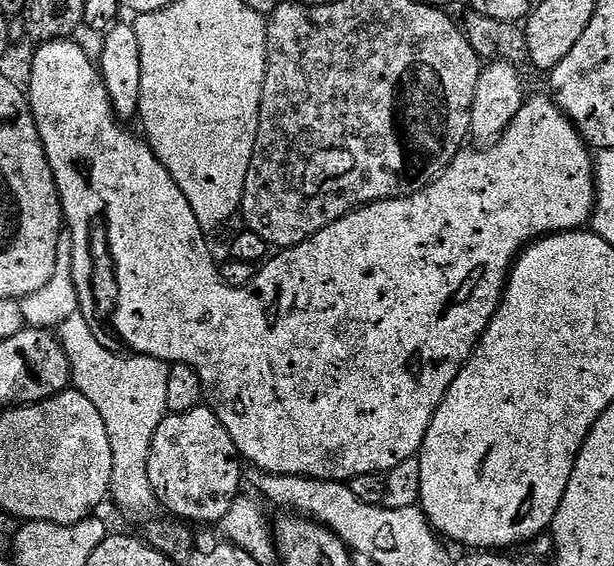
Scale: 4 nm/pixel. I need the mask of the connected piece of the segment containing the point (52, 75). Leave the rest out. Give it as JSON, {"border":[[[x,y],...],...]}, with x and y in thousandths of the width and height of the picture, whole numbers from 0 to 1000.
{"border":[[[112,67],[85,69],[64,81],[68,85],[57,94],[49,111],[46,173],[65,249],[75,265],[75,283],[91,320],[111,422],[114,415],[111,442],[116,451],[117,491],[129,518],[129,551],[153,585],[156,602],[179,615],[179,585],[173,585],[173,472],[179,472],[179,458],[173,458],[173,380],[179,380],[179,443],[186,443],[186,465],[192,465],[192,535],[186,535],[186,542],[192,542],[192,557],[186,557],[186,571],[192,571],[199,599],[205,599],[205,606],[218,606],[220,627],[265,634],[274,645],[313,645],[329,675],[334,710],[349,724],[365,758],[371,758],[371,772],[378,772],[389,806],[406,823],[445,839],[500,839],[505,846],[570,850],[575,839],[609,839],[614,832],[630,836],[655,814],[679,806],[687,795],[697,751],[725,701],[726,689],[752,647],[764,638],[779,601],[792,587],[792,576],[811,551],[811,537],[818,532],[837,459],[871,422],[910,408],[940,408],[963,392],[974,350],[967,313],[969,276],[948,247],[948,237],[935,216],[902,184],[894,166],[884,164],[865,175],[862,170],[852,180],[821,237],[800,251],[793,267],[748,267],[744,277],[720,300],[720,307],[686,337],[673,345],[651,345],[645,352],[617,352],[611,359],[598,359],[594,366],[585,366],[581,373],[572,373],[568,380],[521,405],[521,412],[493,429],[454,442],[445,454],[435,456],[415,477],[414,495],[404,504],[373,507],[355,488],[357,466],[349,465],[349,451],[336,431],[337,410],[319,390],[319,376],[313,376],[306,348],[293,341],[293,327],[287,327],[287,320],[280,320],[280,306],[261,292],[254,270],[248,270],[236,244],[223,237],[218,240],[199,226],[204,223],[186,201],[186,187],[179,184],[176,157],[158,110],[130,78],[114,74],[121,72]]]}

